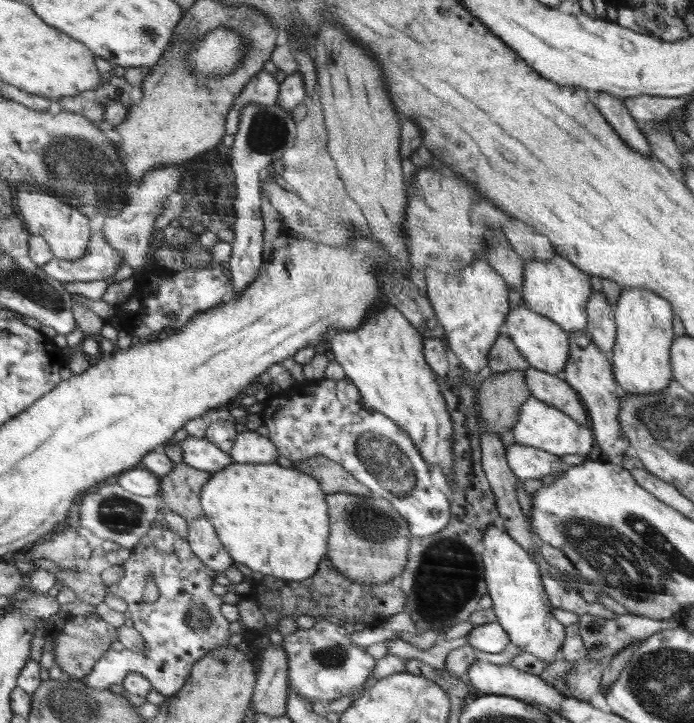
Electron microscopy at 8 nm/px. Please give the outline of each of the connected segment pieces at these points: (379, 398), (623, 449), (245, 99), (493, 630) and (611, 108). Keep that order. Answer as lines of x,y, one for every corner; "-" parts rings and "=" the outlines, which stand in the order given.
388,304
381,311
370,313
365,318
365,322
355,328
355,331
336,331
330,338
330,350
336,362
344,369
346,378
358,387
364,406
367,409
385,413
393,421
397,421
412,437
413,443
417,445
429,468
435,467
442,470
449,481
453,479
452,421
446,410
445,397
441,390
438,390
438,384
430,374
429,364
424,362
422,336
412,328
412,325
397,308
=
585,330
569,333
569,344
572,355
564,368
565,381
581,395
592,420
594,436
606,459
616,461
630,453
630,440
620,423
620,408
625,389
617,384
616,374
610,357
601,351
593,337
=
262,70
260,74
254,76
246,84
245,90
237,97
234,104
236,108
249,107
250,104
258,104
260,106
270,107
277,105
280,98
281,83
276,81
275,75
=
498,622
475,626
467,635
468,644
484,653
502,653
510,644
506,631
=
598,91
596,104
598,104
598,110
602,117
609,122
614,132
621,137
626,145
643,155
653,155
642,130
636,126
635,120
628,114
624,102
620,102
616,96
610,96
608,92

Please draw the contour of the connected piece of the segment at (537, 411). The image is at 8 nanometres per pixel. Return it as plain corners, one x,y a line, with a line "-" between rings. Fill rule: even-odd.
531,398
521,407
520,418
516,426
512,429
515,442
526,444
562,456
565,454
579,454
584,456
592,450
592,432
586,426
578,426
577,421
561,409
554,408
553,405
546,404
545,401

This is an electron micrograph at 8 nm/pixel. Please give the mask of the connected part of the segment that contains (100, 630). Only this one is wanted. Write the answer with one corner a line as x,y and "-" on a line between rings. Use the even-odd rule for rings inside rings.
90,614
89,616
69,617
66,626
59,634
56,634
56,665
66,671
75,679
86,679
94,671
98,662
112,650
112,644
120,641
120,628
112,626
110,622
102,620
102,616

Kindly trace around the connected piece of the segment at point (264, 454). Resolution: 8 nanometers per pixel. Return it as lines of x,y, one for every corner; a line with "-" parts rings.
248,429
237,433
231,454
236,463
268,464
277,462
280,451
273,441

